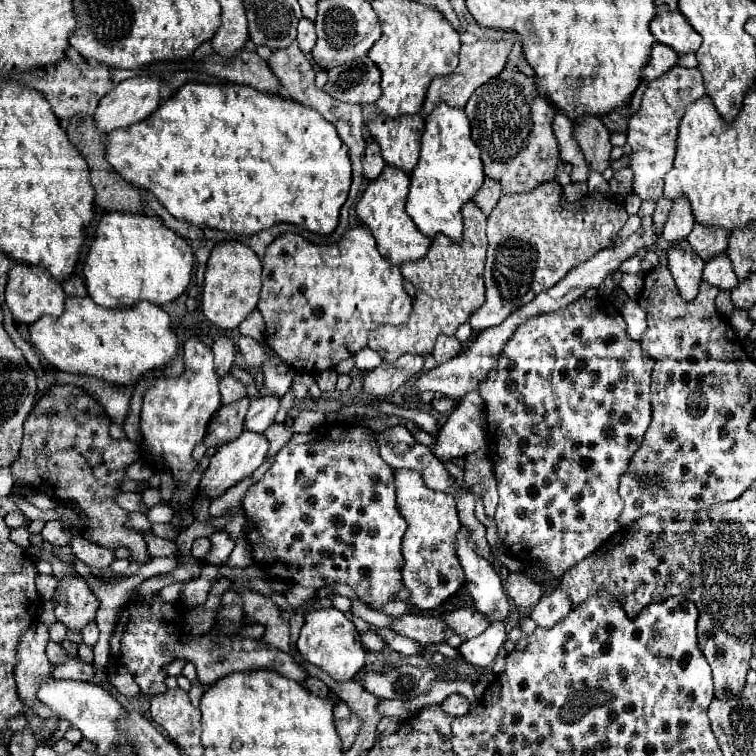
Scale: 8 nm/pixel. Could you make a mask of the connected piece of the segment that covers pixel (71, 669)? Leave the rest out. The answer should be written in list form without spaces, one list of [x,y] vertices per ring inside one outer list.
[[[68,655],[66,663],[52,665],[52,675],[56,679],[76,679],[76,681],[90,681],[94,675],[92,663],[86,663],[78,655]]]

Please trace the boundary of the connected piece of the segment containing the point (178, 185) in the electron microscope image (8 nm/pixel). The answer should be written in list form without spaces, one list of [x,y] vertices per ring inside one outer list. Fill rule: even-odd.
[[[186,83],[172,97],[164,99],[158,105],[158,109],[154,113],[150,113],[144,121],[138,121],[134,125],[120,127],[120,129],[114,129],[114,131],[106,133],[104,147],[106,147],[106,161],[114,167],[114,171],[120,173],[128,183],[152,191],[158,197],[158,201],[174,217],[184,219],[184,221],[188,221],[192,225],[198,225],[198,227],[212,227],[212,229],[222,229],[222,231],[238,233],[238,235],[254,235],[254,233],[258,233],[262,229],[268,229],[274,223],[282,223],[282,221],[300,225],[300,227],[304,227],[312,233],[318,233],[318,235],[330,235],[338,225],[340,207],[344,205],[344,201],[348,197],[350,177],[352,177],[352,167],[350,167],[346,145],[340,141],[336,129],[326,119],[322,119],[322,115],[318,115],[318,111],[314,111],[306,105],[294,103],[292,99],[284,99],[280,95],[274,95],[274,93],[254,91],[252,87],[238,85],[238,83],[226,83],[226,85]]]

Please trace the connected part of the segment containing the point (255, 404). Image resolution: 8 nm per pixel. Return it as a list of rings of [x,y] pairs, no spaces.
[[[272,395],[254,397],[244,425],[252,431],[266,431],[274,423],[274,417],[276,417],[278,409],[280,409],[280,399],[278,397],[272,397]]]

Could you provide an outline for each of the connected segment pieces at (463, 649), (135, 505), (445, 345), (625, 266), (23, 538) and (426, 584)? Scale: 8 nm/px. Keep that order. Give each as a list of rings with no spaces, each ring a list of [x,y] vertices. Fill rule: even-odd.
[[[494,623],[482,635],[464,641],[458,649],[460,649],[460,655],[468,663],[474,663],[476,667],[486,669],[494,663],[494,659],[500,653],[504,641],[506,641],[504,623]]]
[[[118,491],[118,495],[114,497],[114,501],[126,509],[126,511],[140,511],[140,493],[126,493],[126,491]]]
[[[440,335],[436,339],[432,355],[438,363],[444,363],[444,361],[452,359],[454,355],[458,355],[458,351],[460,351],[460,341],[454,335]]]
[[[634,256],[624,261],[619,269],[624,273],[643,276],[644,272],[641,268],[641,263],[642,259],[640,259],[638,256]]]
[[[14,527],[14,529],[10,529],[10,541],[14,541],[16,545],[20,545],[22,549],[26,549],[30,545],[28,537],[30,537],[28,527]]]
[[[410,469],[396,471],[396,487],[396,505],[408,521],[408,531],[402,541],[402,583],[410,589],[408,603],[418,611],[434,611],[466,581],[454,547],[454,539],[462,527],[456,499],[448,493],[428,489],[422,477]]]

